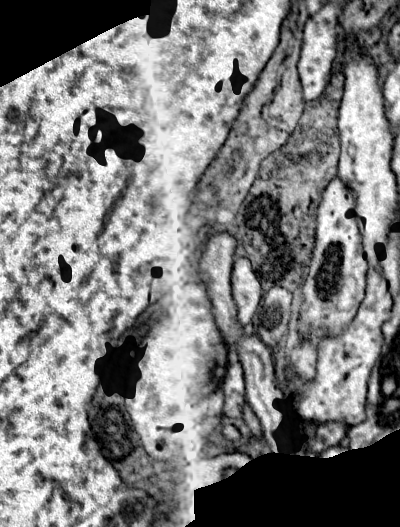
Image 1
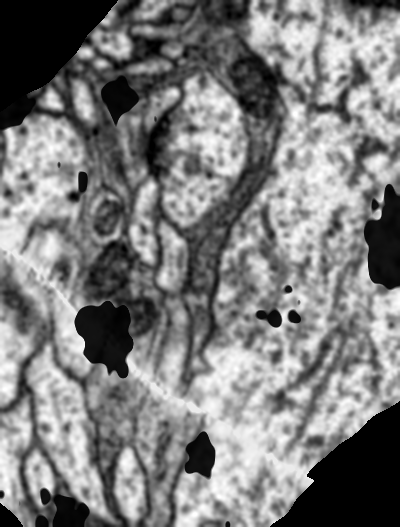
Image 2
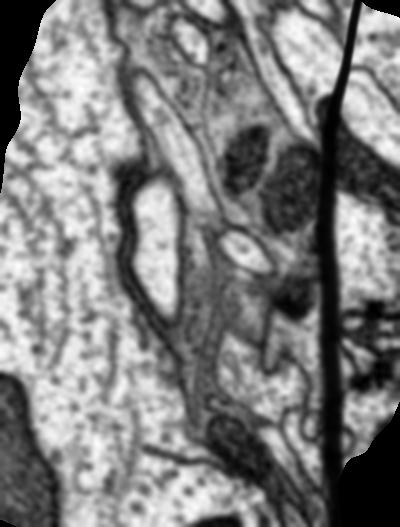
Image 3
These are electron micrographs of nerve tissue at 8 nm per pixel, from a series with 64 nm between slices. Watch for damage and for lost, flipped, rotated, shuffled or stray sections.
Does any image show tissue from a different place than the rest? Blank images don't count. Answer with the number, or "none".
none

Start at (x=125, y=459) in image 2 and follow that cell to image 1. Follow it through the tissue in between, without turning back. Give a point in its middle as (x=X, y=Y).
(x=319, y=50)

